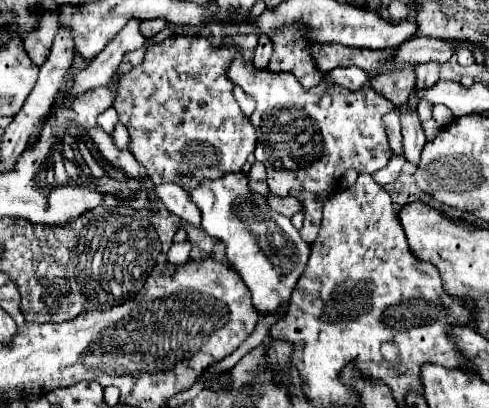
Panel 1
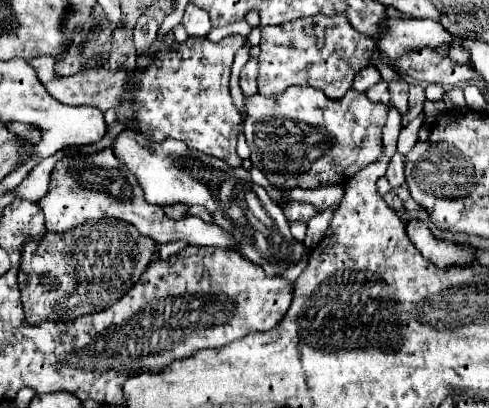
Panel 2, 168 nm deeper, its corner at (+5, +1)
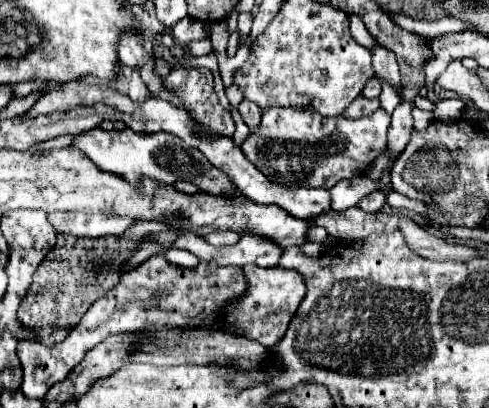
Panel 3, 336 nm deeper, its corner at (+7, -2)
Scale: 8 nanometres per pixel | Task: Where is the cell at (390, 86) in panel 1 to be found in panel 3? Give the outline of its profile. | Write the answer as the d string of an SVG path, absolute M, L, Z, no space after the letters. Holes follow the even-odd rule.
M357 97L349 109L345 109L343 115L351 117L351 119L359 119L359 117L365 117L365 115L371 115L373 111L377 111L381 105L379 105L379 99L365 99L365 97Z

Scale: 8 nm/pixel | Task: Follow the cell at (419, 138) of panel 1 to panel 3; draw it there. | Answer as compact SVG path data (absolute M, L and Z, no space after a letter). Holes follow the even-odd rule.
M377 45L377 49L373 51L373 69L375 69L375 77L387 81L391 87L401 87L399 65L393 51Z

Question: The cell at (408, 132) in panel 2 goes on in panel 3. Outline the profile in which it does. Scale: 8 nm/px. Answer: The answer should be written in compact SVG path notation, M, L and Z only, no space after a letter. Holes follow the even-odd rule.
M391 169L385 173L381 181L369 181L369 177L365 175L353 181L339 181L335 185L335 205L331 205L331 211L347 211L349 207L355 207L371 191L375 189L387 191L389 185L391 185Z

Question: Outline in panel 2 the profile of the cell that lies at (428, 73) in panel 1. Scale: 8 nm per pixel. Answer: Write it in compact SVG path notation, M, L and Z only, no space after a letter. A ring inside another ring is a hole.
M411 84L411 88L409 88L409 110L407 110L407 122L401 122L401 126L407 126L415 116L419 116L419 114L423 112L423 100L425 100L423 86L419 86L419 84Z

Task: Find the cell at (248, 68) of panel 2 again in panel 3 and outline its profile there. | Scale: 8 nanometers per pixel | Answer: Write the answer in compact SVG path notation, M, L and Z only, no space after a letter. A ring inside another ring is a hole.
M243 99L241 103L239 103L239 113L241 113L241 117L243 117L243 121L249 125L249 129L253 131L253 129L257 129L257 125L259 125L259 119L261 119L261 109L257 107L257 105L253 105L251 101L247 101L247 99Z

